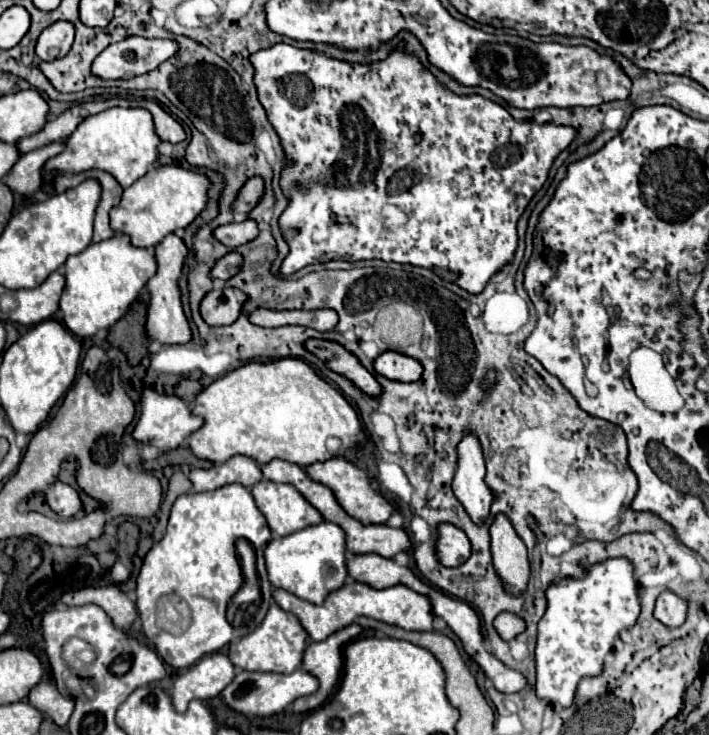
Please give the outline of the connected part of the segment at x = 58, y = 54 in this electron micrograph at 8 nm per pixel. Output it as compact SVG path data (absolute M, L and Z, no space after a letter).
M55 22L47 30L43 30L41 36L37 38L35 54L43 62L63 58L73 44L73 36L75 36L75 28L71 22Z

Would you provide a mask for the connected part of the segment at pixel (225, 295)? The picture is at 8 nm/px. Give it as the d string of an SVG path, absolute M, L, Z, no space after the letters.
M213 288L199 304L201 318L209 326L225 326L237 320L247 296L239 288Z

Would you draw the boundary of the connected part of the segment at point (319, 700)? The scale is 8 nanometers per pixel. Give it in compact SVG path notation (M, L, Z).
M349 624L335 634L331 634L323 642L311 642L303 652L301 668L307 670L307 674L315 674L319 682L319 690L307 698L297 698L293 702L295 712L309 712L319 708L329 694L335 690L335 684L339 680L339 672L343 666L343 646L351 640L355 640L361 632L359 624Z

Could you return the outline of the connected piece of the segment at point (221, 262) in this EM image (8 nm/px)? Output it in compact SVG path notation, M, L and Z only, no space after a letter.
M229 252L223 258L219 258L215 262L215 266L211 268L211 278L219 278L219 280L229 280L231 276L235 276L241 268L241 256L237 252Z

